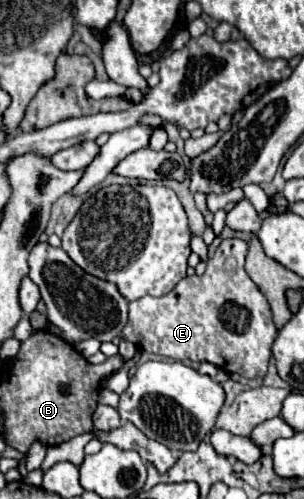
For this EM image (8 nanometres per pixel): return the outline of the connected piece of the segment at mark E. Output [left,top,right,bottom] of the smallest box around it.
[122,240,278,378]

